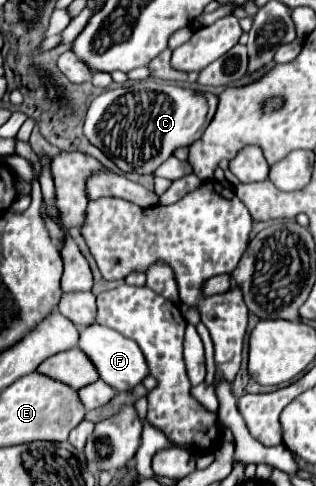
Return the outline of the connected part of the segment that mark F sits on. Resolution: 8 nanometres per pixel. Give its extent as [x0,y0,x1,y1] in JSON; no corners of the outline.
[78,324,150,392]

